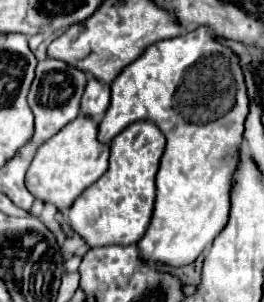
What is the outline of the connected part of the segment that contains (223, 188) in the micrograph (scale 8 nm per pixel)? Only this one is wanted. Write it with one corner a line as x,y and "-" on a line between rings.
198,27
186,35
158,41
150,45
134,63
130,63
112,81
112,99
104,119
98,125
98,141
110,143
124,127
134,121
152,121
166,137
166,153
162,155
156,175
156,203
152,221
138,241
140,257
146,263
162,263
170,267
190,265
208,243
224,229
230,211
230,187
236,167
236,153
242,143
244,119
248,115
248,97
238,57
216,43
206,27

